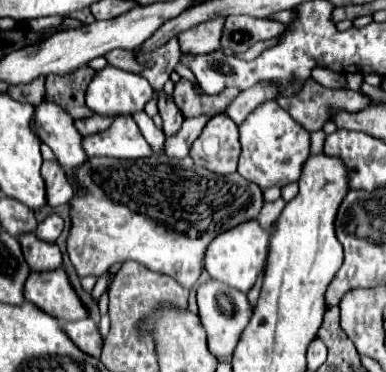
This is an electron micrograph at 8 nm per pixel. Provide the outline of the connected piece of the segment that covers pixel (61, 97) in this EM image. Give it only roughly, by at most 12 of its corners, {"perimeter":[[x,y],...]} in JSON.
{"perimeter":[[85,65],[65,77],[49,75],[45,99],[73,119],[91,117],[85,107],[95,71]]}

